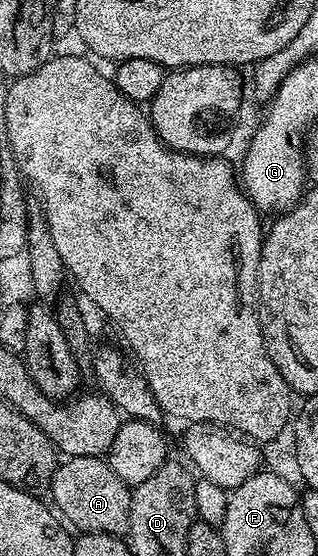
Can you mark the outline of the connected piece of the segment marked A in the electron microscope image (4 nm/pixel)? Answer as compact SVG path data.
M66 458L55 470L54 479L51 480L48 487L48 494L54 497L53 509L75 531L88 534L117 534L119 536L125 535L129 528L131 491L131 487L126 486L124 480L120 480L120 476L116 476L116 472L112 472L109 461L102 458Z

